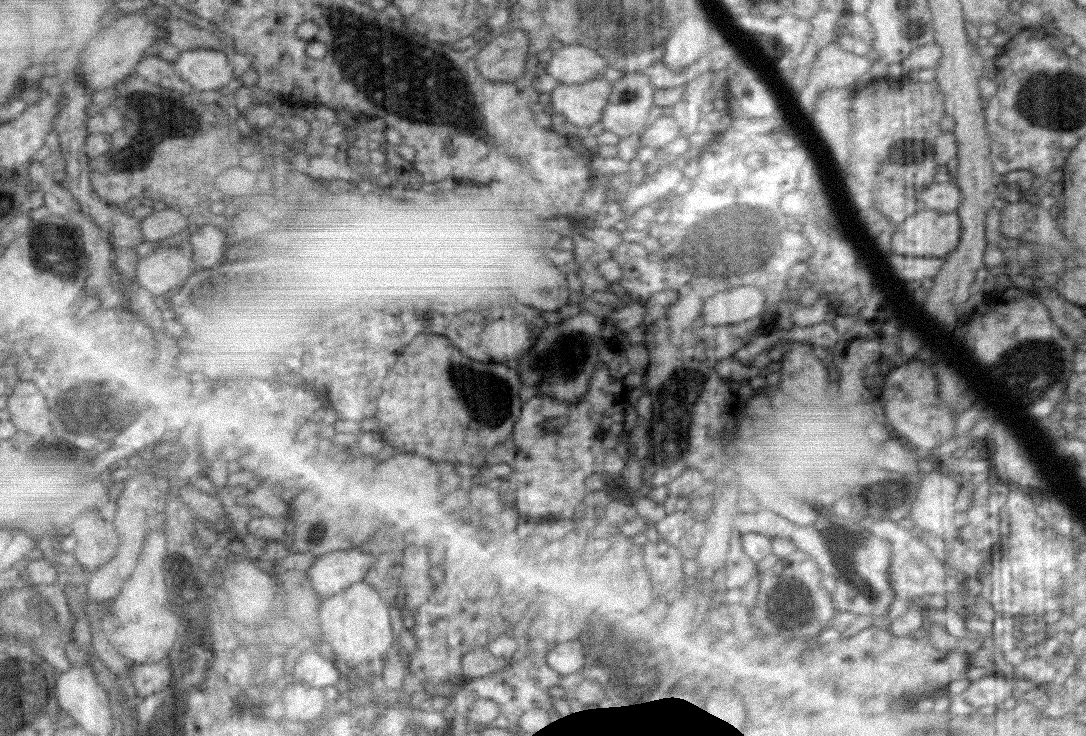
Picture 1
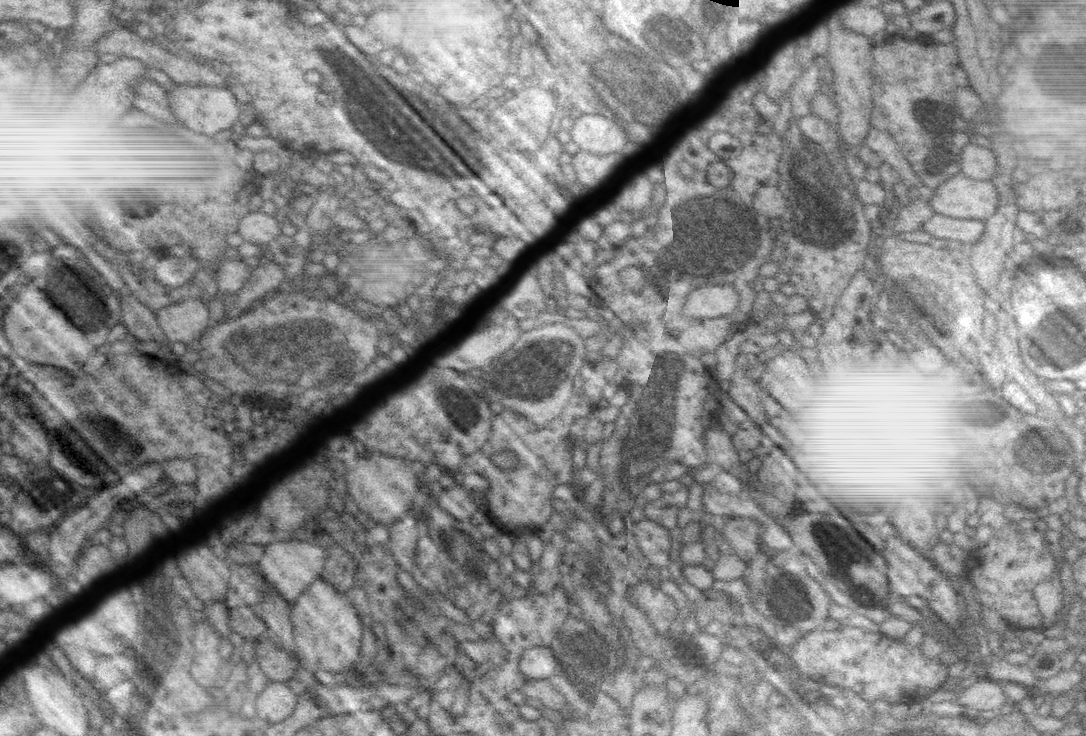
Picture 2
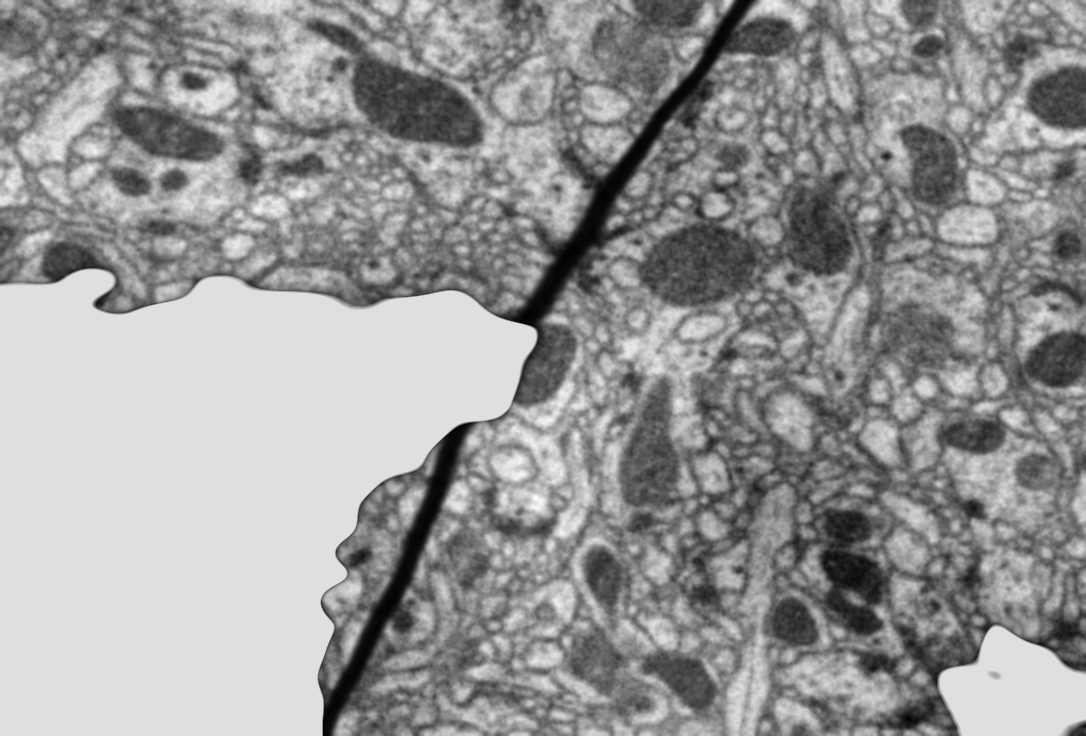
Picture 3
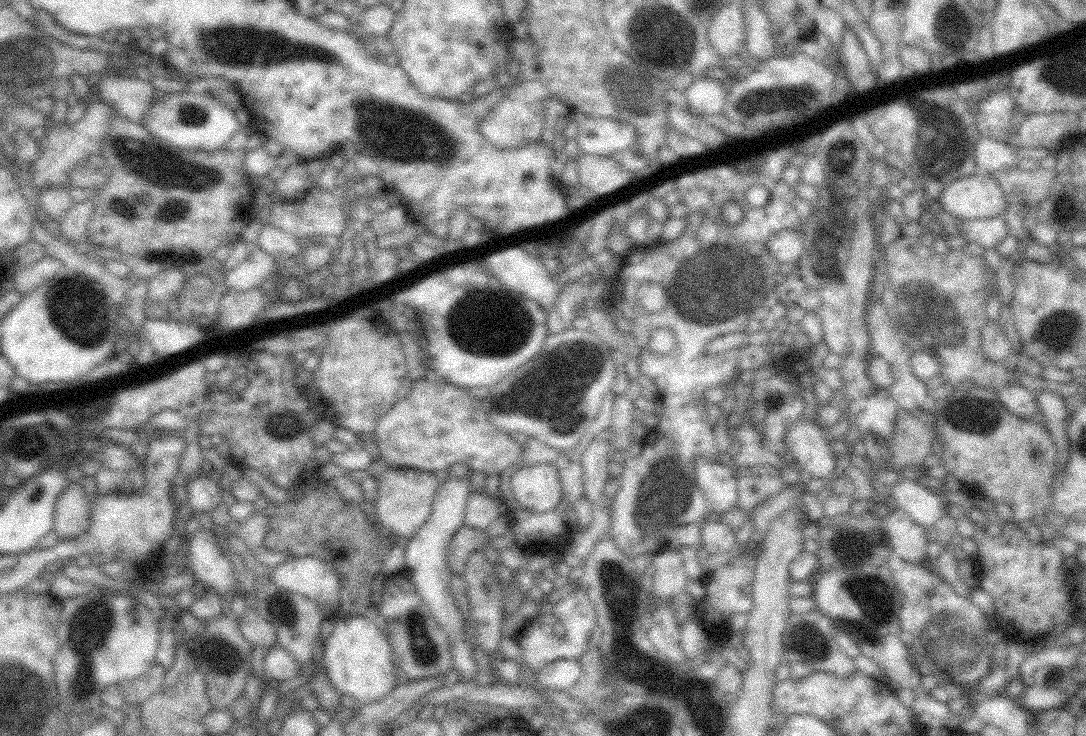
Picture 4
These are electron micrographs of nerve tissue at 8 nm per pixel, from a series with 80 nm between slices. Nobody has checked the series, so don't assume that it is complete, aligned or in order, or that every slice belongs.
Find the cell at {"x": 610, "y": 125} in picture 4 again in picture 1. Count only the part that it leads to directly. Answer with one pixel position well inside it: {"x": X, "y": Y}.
{"x": 574, "y": 65}

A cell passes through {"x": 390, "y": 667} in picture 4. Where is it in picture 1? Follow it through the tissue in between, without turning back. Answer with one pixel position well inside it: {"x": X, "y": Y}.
{"x": 356, "y": 622}

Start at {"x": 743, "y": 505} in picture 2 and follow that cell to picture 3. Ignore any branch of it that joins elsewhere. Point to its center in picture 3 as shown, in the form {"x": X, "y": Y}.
{"x": 709, "y": 526}

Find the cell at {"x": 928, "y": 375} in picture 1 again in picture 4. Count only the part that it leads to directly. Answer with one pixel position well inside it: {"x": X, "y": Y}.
{"x": 880, "y": 413}

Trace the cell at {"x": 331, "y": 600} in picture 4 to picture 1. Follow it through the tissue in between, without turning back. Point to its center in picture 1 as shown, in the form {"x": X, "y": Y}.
{"x": 332, "y": 573}

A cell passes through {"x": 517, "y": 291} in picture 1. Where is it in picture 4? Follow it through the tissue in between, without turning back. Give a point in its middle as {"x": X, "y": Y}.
{"x": 511, "y": 265}

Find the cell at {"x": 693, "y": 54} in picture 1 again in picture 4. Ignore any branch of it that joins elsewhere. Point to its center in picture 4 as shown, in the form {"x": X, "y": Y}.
{"x": 706, "y": 96}

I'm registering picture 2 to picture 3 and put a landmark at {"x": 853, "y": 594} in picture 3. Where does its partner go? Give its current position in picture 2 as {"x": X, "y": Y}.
{"x": 857, "y": 573}

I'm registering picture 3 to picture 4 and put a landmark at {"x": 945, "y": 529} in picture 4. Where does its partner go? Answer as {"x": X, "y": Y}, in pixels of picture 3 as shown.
{"x": 943, "y": 549}

